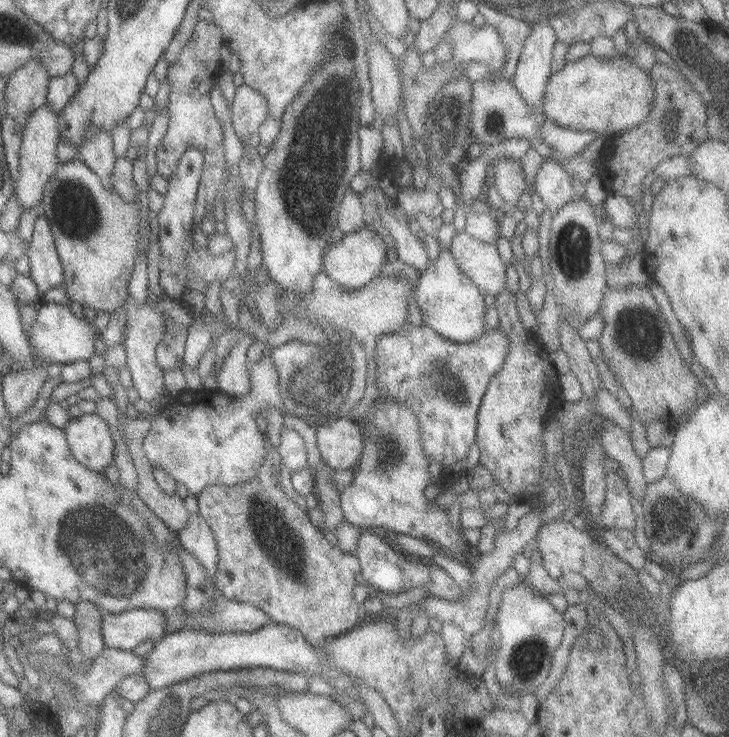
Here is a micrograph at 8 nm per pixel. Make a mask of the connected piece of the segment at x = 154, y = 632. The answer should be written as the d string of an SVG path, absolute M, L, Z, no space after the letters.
M146 608L118 613L103 612L100 618L102 643L115 650L131 650L141 641L157 642L164 634L166 614Z

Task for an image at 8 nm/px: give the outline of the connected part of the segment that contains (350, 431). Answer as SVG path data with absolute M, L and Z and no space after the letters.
M348 416L332 418L327 426L314 428L316 448L323 465L333 471L353 469L363 449L360 425Z

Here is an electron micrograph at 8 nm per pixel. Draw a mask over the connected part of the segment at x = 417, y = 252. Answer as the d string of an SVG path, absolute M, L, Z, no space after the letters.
M381 205L379 211L380 219L384 222L384 227L391 237L396 257L403 264L415 268L417 272L425 270L429 260L425 254L424 245L416 239L413 232L410 232L407 227L400 225L398 219L392 215L392 212L385 205Z

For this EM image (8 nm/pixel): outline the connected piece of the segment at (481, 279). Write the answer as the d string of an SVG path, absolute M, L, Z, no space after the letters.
M460 230L451 237L449 250L457 268L483 295L505 290L505 265L495 244L485 244Z

